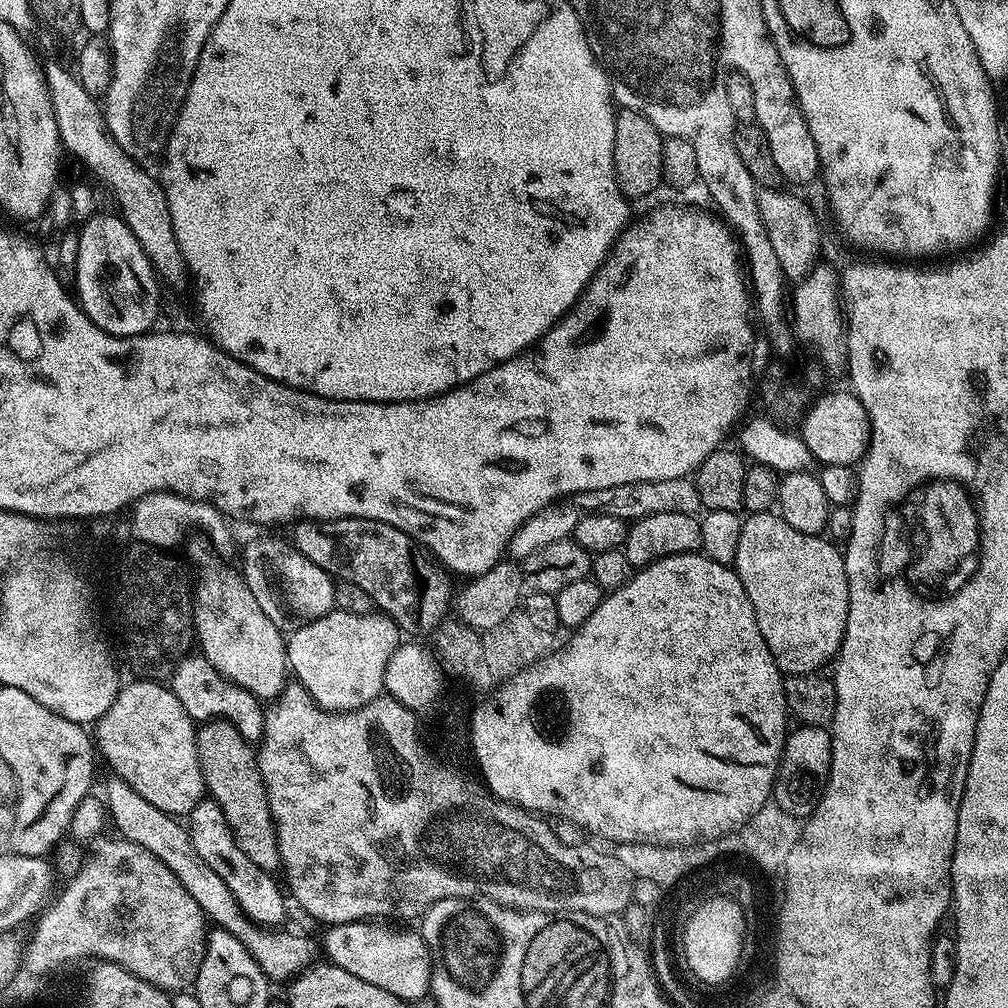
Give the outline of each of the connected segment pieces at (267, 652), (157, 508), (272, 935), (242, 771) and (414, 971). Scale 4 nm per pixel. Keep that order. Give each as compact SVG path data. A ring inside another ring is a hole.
M206 580L198 586L199 597L201 594L206 599L201 605L199 603L196 611L195 639L199 651L224 679L237 684L261 702L275 701L290 680L285 633L266 618L262 606L258 606L258 598L250 594L247 584L231 581L225 585L224 594L208 600L217 590L217 585Z
M151 492L149 496L144 496L131 505L132 512L132 532L135 539L142 544L151 544L154 548L161 550L175 549L172 540L175 540L186 528L202 527L211 532L216 543L220 544L220 549L224 555L231 557L237 553L236 540L232 537L232 532L228 529L229 521L224 513L218 511L213 504L207 504L205 500L191 500L186 496L179 496L173 492Z
M112 778L112 781L107 784L104 801L108 807L109 819L113 827L116 826L119 831L117 833L123 839L136 842L138 846L144 846L146 850L150 850L150 854L154 854L154 858L158 858L158 862L162 862L166 870L170 870L170 874L174 874L174 878L178 878L178 882L186 886L186 894L190 894L190 898L198 902L205 917L213 925L234 934L234 938L238 938L238 942L242 942L242 946L250 950L254 962L258 962L258 966L269 981L285 981L313 963L312 955L318 952L318 948L317 945L315 948L306 937L256 925L245 915L242 908L238 906L234 894L226 890L226 882L222 882L222 878L218 878L218 874L214 874L214 870L210 870L210 866L202 862L198 850L194 850L194 842L190 842L187 827L177 817L171 816L169 812L158 810L158 806L150 806L146 798L138 794L125 780L119 778Z
M227 722L201 723L196 729L196 749L207 795L220 805L222 814L226 814L226 822L230 822L230 830L242 854L246 854L254 866L275 873L282 864L280 842L262 782L257 749Z
M355 920L354 922L350 922L349 924L334 924L331 925L327 929L328 932L324 936L324 948L322 944L322 952L325 952L327 959L331 961L331 963L337 964L338 966L342 966L342 970L350 970L350 974L355 974L358 978L362 978L362 982L370 982L374 986L382 986L382 990L390 990L390 994L394 994L398 998L402 998L403 1000L409 1002L415 1002L415 1000L420 1000L423 996L427 997L429 995L429 978L431 976L431 965L432 965L432 955L428 952L427 946L424 945L424 940L420 936L419 931L412 930L412 932L403 932L403 927L400 926L392 926L396 928L387 928L387 923L384 922L369 922L367 920Z

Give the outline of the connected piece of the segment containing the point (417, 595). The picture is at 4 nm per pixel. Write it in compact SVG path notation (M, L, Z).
M353 516L337 520L302 519L295 521L291 528L291 543L300 553L316 564L331 568L329 576L362 586L370 594L373 605L392 619L401 633L431 634L449 615L454 585L402 530L386 522Z

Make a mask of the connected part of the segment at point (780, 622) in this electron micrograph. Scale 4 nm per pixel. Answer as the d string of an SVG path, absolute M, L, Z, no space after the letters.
M775 511L753 512L745 515L743 521L734 567L742 586L746 586L750 606L754 606L758 630L762 630L762 638L766 638L766 646L770 646L770 654L774 654L774 662L778 662L781 672L789 676L819 673L823 664L831 665L835 661L846 634L850 590L844 553L823 535L807 536L802 530L794 530Z

